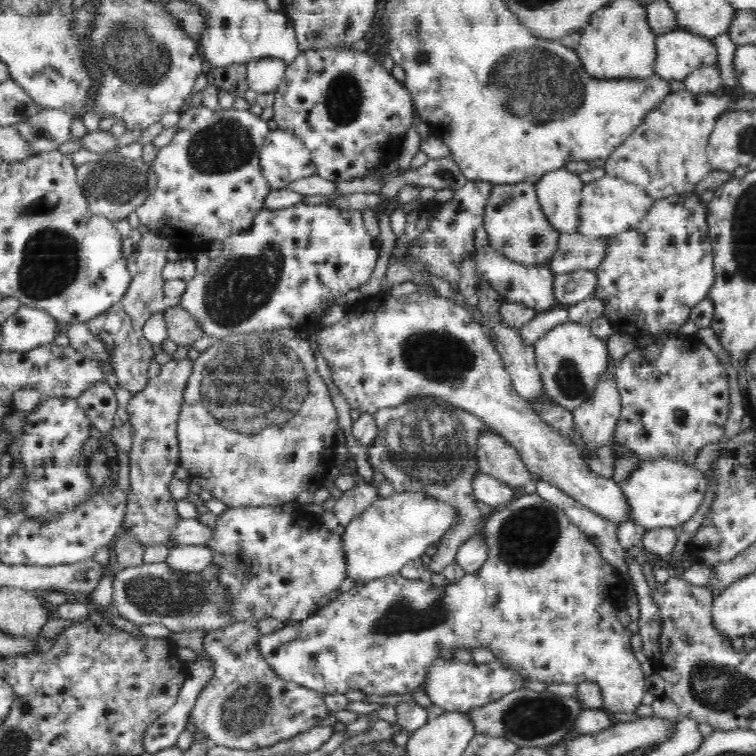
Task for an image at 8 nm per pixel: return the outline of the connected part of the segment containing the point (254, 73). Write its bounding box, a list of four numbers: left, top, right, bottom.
[247,58,287,93]

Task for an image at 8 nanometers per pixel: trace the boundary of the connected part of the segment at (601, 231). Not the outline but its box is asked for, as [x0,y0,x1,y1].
[579,173,654,238]

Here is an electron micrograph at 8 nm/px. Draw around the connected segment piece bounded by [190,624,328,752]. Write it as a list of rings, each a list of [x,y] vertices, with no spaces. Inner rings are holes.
[[[248,624],[232,625],[224,630],[218,629],[206,633],[203,647],[206,648],[208,657],[215,662],[215,671],[190,712],[196,728],[208,734],[205,740],[212,740],[214,744],[222,744],[228,749],[258,751],[272,747],[272,744],[278,745],[280,740],[288,741],[300,732],[320,726],[320,720],[328,716],[328,708],[316,690],[280,678],[270,664],[266,663],[260,652],[257,652],[257,640],[261,636],[260,630]]]

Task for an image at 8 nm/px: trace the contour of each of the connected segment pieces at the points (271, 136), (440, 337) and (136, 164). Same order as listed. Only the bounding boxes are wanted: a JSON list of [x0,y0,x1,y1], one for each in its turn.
[[259,129,317,189],[316,292,632,526],[75,153,157,223]]

